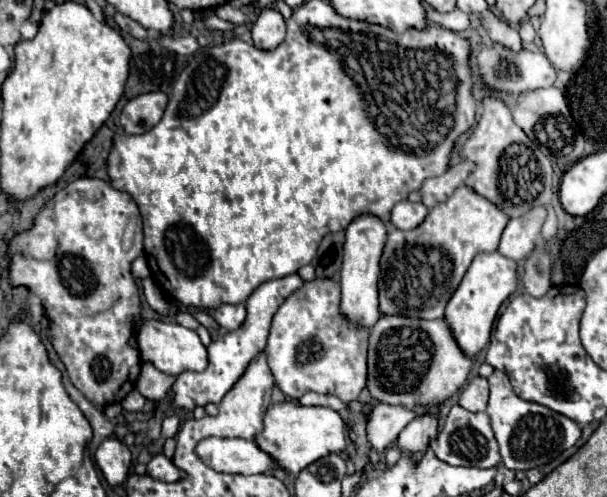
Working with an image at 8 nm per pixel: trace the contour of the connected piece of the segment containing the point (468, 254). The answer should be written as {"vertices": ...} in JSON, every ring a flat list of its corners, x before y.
{"vertices":[[459,186,455,194,429,210,425,222,413,230,389,230,389,238,381,256,379,278,379,310,389,316,409,318,443,318,445,306,469,264,481,252,495,252,499,236,509,216,487,204,483,196,475,196,467,186]]}

